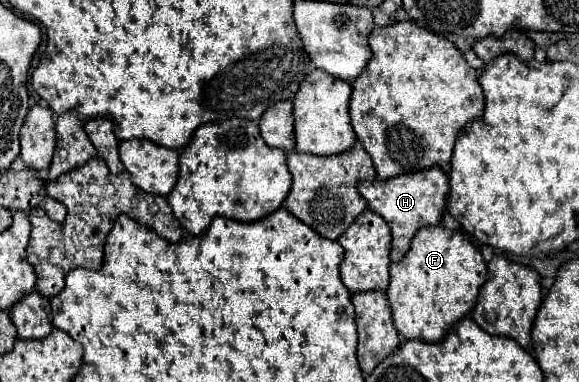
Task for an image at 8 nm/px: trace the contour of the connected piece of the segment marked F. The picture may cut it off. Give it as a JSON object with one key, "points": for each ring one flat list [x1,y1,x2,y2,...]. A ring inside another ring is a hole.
{"points":[[441,224,423,226,399,264,391,264,391,282,385,290,391,304,393,322,401,338,439,342,451,324,465,318,475,302,479,288,487,280,487,266,477,246,461,232]]}

